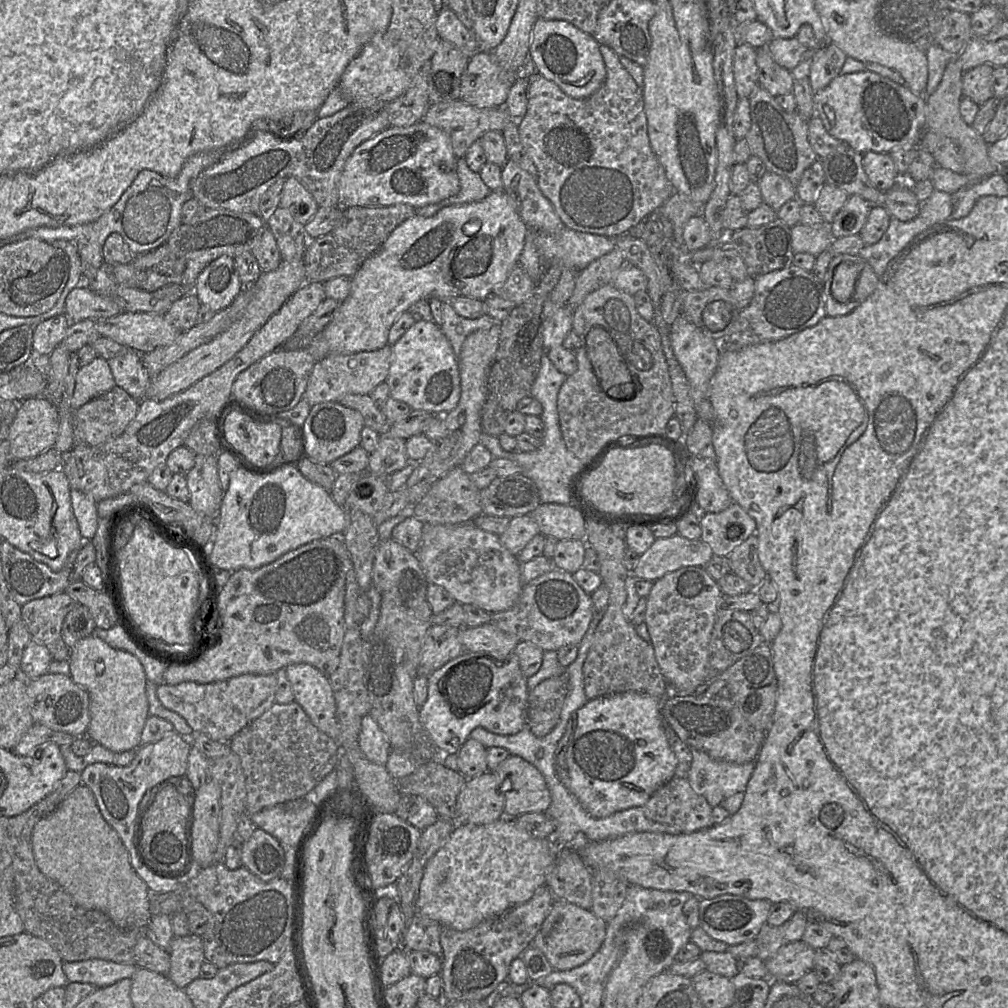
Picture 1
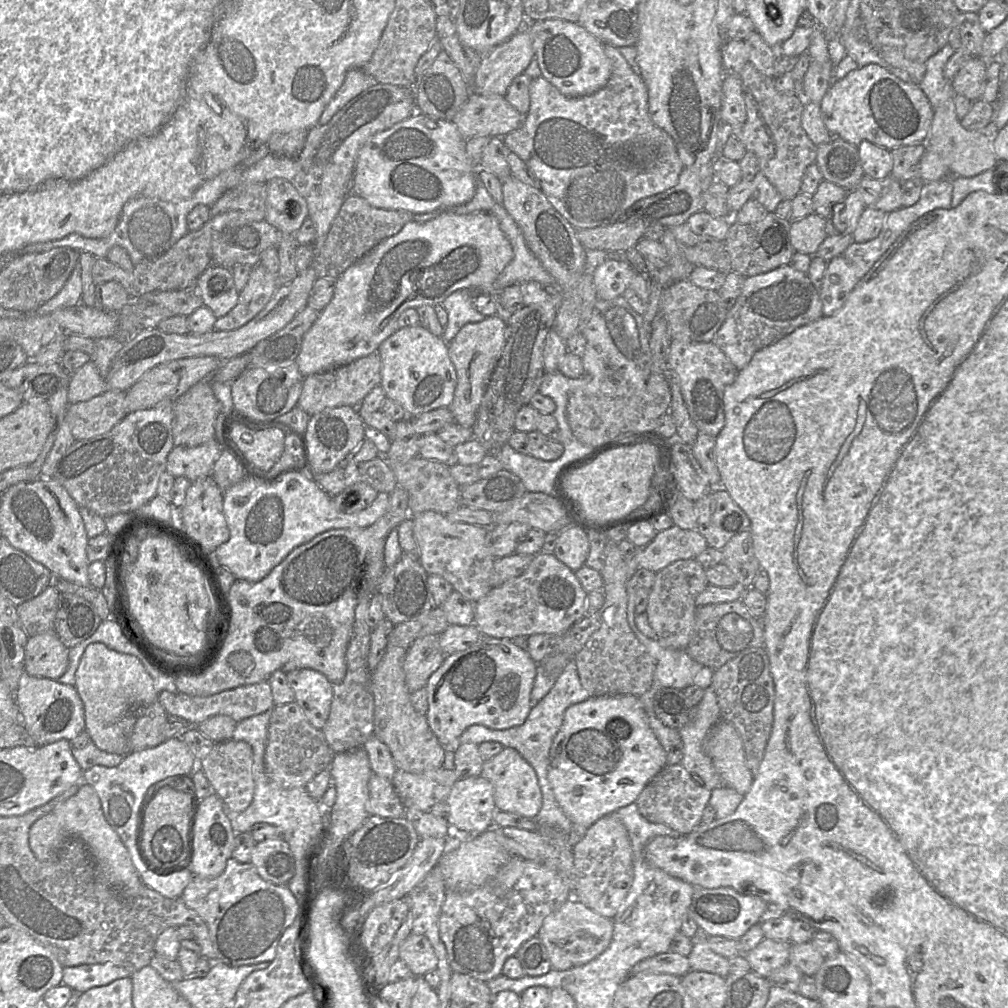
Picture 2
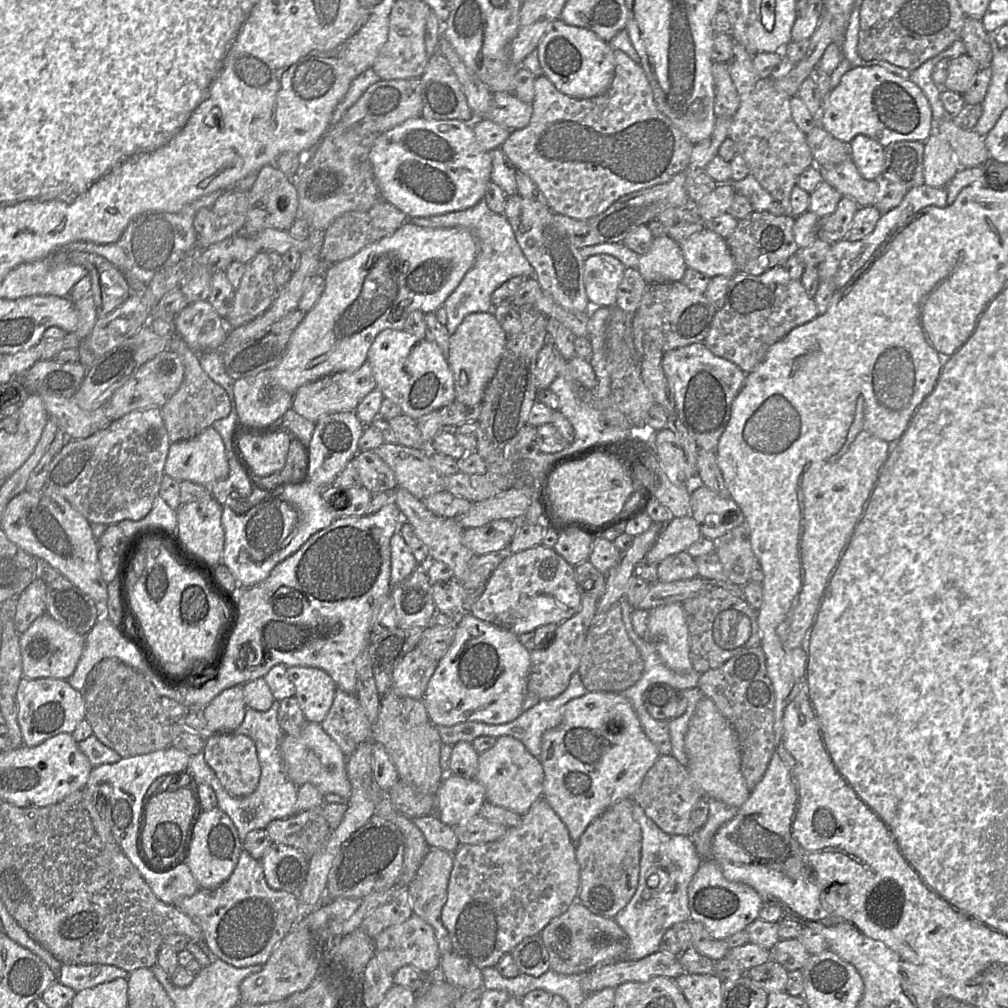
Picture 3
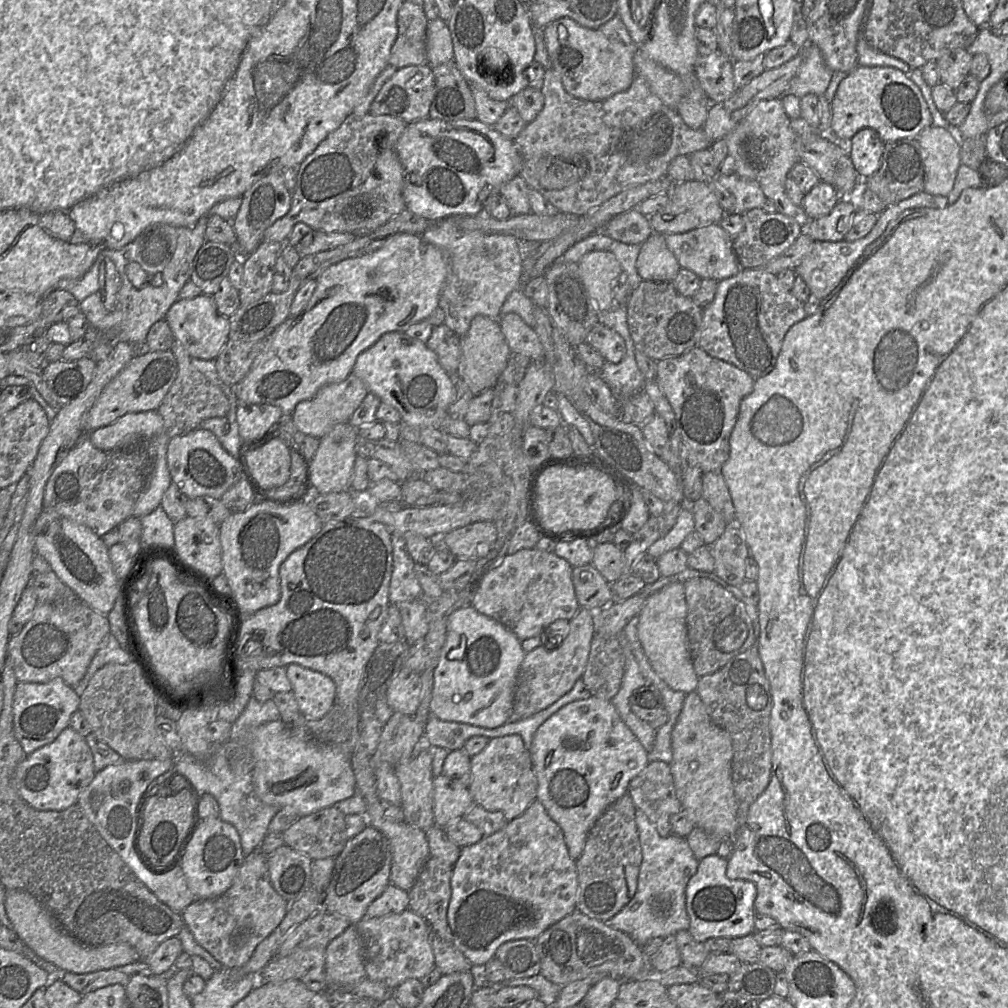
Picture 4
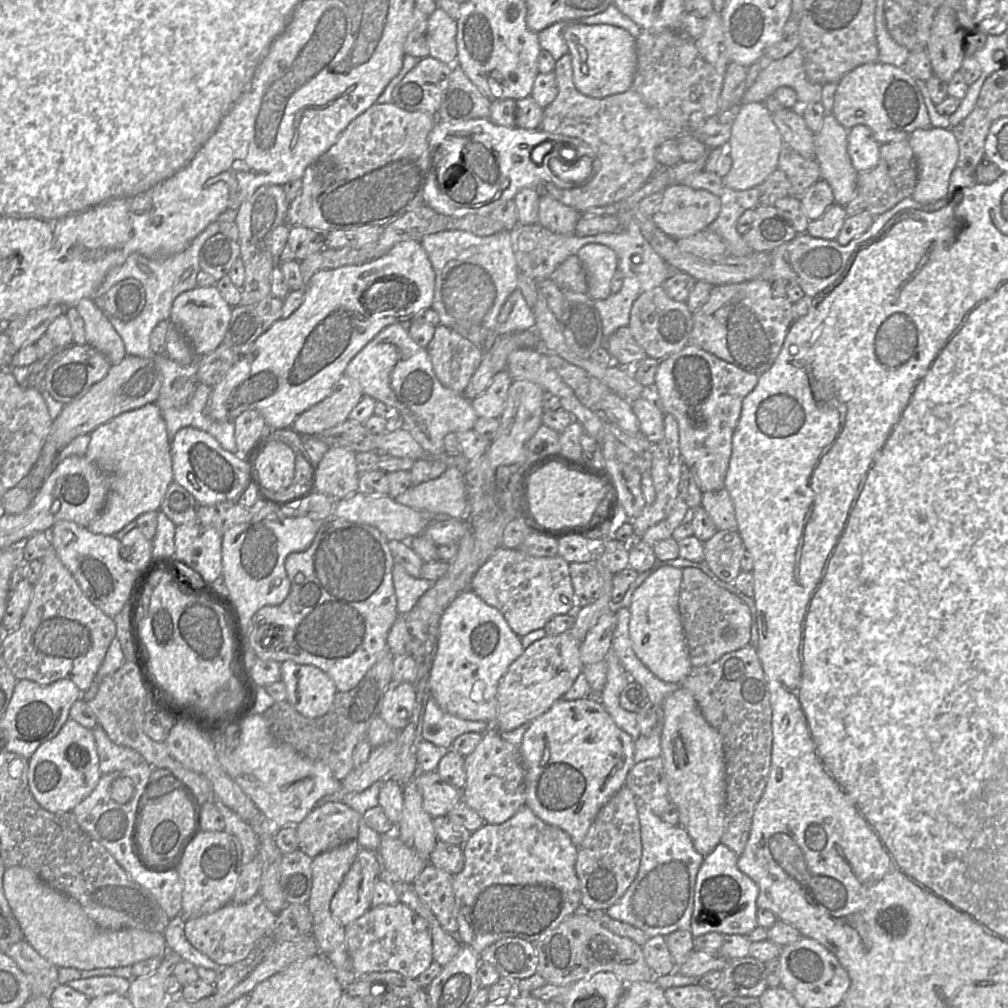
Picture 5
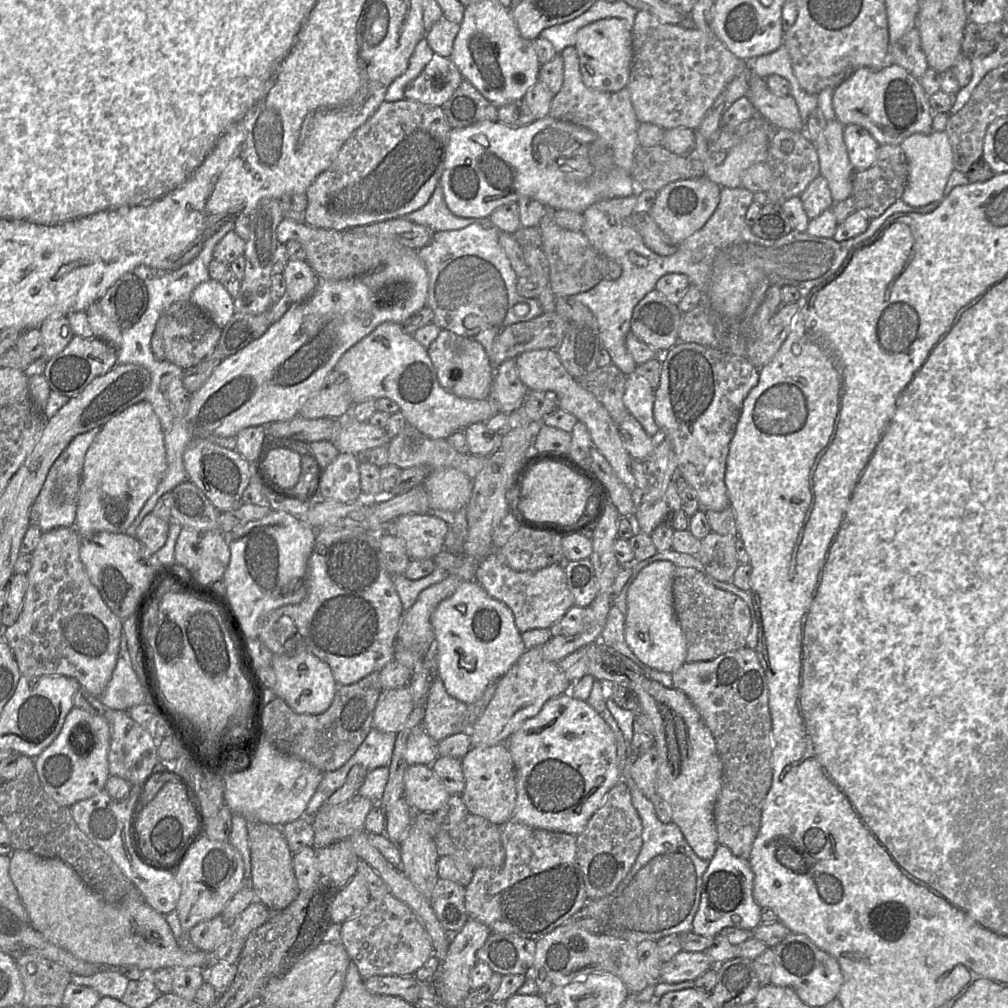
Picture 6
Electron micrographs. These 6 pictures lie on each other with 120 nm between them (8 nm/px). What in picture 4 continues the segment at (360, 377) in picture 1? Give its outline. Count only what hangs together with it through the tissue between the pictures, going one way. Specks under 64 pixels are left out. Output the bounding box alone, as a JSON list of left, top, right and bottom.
[291,373,368,439]

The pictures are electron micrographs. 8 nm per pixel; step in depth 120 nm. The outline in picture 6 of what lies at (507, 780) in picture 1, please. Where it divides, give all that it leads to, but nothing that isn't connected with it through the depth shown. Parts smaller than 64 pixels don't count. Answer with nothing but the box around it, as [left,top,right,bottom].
[460,745,516,825]

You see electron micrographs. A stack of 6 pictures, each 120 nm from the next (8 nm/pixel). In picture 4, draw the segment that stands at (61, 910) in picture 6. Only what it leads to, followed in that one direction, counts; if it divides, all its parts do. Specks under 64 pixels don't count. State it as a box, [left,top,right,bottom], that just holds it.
[5,889,139,974]

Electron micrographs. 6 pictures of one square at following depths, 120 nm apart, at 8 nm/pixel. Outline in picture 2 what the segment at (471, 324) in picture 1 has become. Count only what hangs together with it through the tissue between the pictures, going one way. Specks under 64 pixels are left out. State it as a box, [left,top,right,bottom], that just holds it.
[441,289,486,343]

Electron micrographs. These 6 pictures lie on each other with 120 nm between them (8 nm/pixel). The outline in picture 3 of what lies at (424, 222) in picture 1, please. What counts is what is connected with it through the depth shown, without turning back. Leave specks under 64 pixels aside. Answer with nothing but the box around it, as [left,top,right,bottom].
[269,221,477,393]

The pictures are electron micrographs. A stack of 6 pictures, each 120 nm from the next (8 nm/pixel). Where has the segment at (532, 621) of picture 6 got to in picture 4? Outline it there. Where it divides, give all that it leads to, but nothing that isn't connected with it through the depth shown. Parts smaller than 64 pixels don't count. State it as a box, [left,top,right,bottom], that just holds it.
[471,548,581,641]

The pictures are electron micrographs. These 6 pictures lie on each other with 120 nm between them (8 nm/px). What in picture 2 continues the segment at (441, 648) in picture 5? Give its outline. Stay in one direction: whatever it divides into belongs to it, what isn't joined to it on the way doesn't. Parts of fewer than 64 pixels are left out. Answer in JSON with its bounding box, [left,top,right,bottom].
[425,635,538,749]

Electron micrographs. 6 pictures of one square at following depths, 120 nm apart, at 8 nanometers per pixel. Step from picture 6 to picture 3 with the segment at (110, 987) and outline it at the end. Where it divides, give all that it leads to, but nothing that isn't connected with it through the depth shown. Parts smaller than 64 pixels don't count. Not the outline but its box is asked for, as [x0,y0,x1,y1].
[58,964,129,994]

